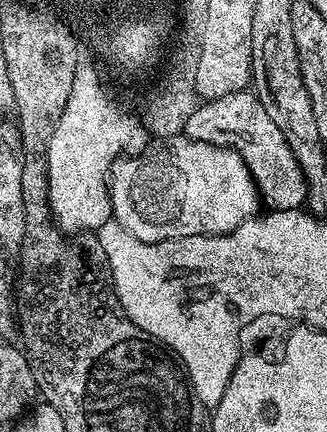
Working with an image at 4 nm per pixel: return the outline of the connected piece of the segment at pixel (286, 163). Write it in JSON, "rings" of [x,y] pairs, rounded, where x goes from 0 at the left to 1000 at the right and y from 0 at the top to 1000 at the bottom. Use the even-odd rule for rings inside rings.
{"rings":[[[777,211],[719,213],[624,236],[572,275],[560,313],[673,343],[713,343],[752,375],[795,461],[823,484],[905,486],[933,470],[939,417],[902,370],[887,331],[865,317],[862,301],[850,301],[847,285],[813,264]]]}

